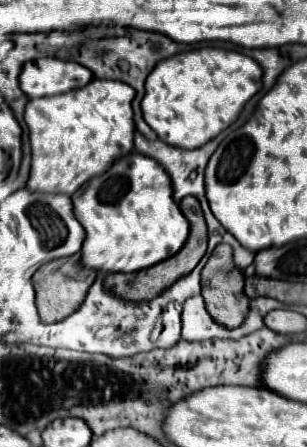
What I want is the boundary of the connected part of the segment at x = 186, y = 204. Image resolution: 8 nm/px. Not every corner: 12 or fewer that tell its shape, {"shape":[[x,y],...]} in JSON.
{"shape":[[197,197],[179,203],[189,221],[183,251],[137,273],[107,275],[123,301],[147,301],[189,275],[207,249]]}

